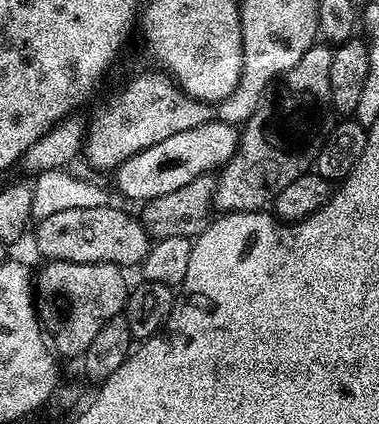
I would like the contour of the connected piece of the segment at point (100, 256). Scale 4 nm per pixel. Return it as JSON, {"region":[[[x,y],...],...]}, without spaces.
{"region":[[[113,204],[97,206],[96,208],[67,208],[65,212],[52,212],[52,216],[41,219],[33,227],[34,246],[43,254],[43,259],[51,262],[79,262],[88,264],[89,262],[111,262],[119,268],[126,266],[137,267],[146,253],[150,250],[152,239],[143,228],[141,221],[130,214],[125,214],[122,210],[117,210]]]}

